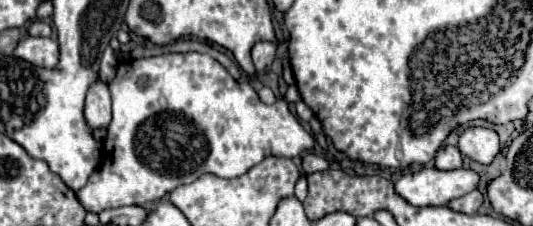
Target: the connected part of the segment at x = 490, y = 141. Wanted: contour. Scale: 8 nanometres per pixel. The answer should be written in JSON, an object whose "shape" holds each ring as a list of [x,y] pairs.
{"shape":[[[470,126],[460,134],[458,150],[470,160],[476,160],[480,164],[490,164],[494,156],[500,152],[500,140],[496,130],[492,128]]]}

